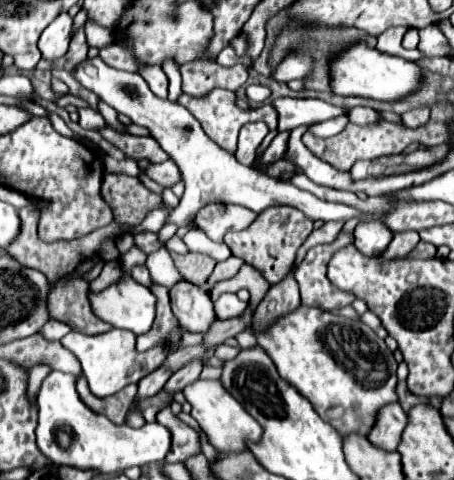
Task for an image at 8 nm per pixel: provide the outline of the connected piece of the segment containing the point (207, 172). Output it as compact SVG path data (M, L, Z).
M99 56L87 58L85 62L77 64L71 70L71 74L83 88L95 92L105 104L129 116L135 124L147 126L151 136L161 144L161 148L179 166L183 182L185 182L185 192L181 196L179 206L171 212L167 222L175 222L177 226L187 226L197 214L197 210L213 202L241 204L253 212L261 212L269 206L285 204L285 206L299 208L311 220L323 220L323 222L331 222L331 220L347 222L351 218L359 218L361 222L369 222L369 220L383 222L381 214L369 214L369 212L361 212L347 204L321 200L307 190L295 188L293 184L285 184L277 178L269 178L261 174L257 168L239 164L233 154L229 154L227 150L221 150L221 146L217 146L213 140L207 138L207 134L201 130L201 124L193 118L189 110L185 110L181 104L157 98L141 74L111 68Z

